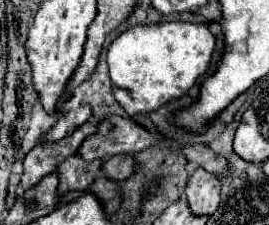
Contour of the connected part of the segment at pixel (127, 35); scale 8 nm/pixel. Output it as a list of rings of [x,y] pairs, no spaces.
[[[169,21],[158,25],[130,25],[108,45],[106,51],[110,79],[118,85],[112,87],[116,101],[120,105],[128,102],[124,103],[124,111],[136,115],[150,113],[168,99],[182,97],[196,79],[206,73],[214,43],[214,35],[200,23]]]

